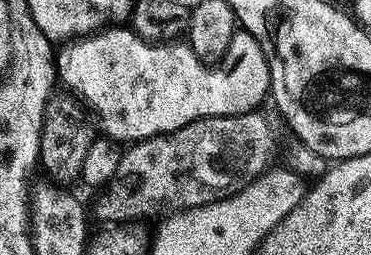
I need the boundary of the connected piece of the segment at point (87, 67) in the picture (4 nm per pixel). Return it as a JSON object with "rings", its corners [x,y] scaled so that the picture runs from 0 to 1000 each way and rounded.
{"rings":[[[286,106],[272,122],[245,129],[240,137],[216,141],[208,153],[191,157],[186,169],[170,173],[151,208],[151,286],[167,318],[213,380],[216,392],[232,396],[232,412],[248,439],[264,455],[264,475],[275,486],[275,506],[286,518],[288,541],[305,545],[310,557],[358,561],[367,553],[385,553],[402,537],[420,537],[429,522],[469,522],[485,498],[496,498],[507,482],[534,475],[542,459],[633,459],[650,443],[679,443],[698,424],[695,412],[706,392],[720,392],[728,361],[728,243],[722,235],[722,208],[712,188],[709,165],[685,149],[682,129],[660,122],[639,122],[625,137],[625,161],[615,169],[612,200],[598,216],[596,235],[577,247],[558,247],[547,227],[531,220],[512,188],[509,173],[493,169],[488,157],[469,153],[456,169],[418,169],[396,161],[394,149],[372,141],[358,110],[340,106],[340,114],[318,114],[329,106]]]}

